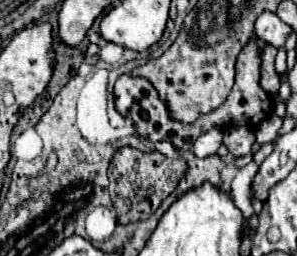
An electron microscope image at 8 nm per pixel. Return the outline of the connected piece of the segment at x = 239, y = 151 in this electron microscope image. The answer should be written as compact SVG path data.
M246 125L226 129L226 133L224 133L224 145L228 147L228 151L230 151L234 157L244 157L244 155L248 155L254 141L256 141L254 131L252 131L250 127L246 127Z

